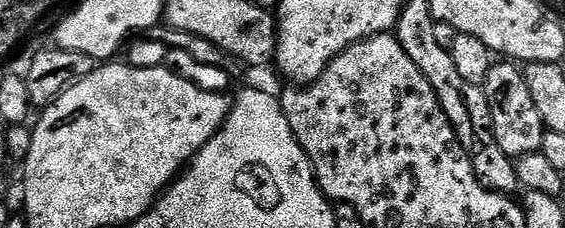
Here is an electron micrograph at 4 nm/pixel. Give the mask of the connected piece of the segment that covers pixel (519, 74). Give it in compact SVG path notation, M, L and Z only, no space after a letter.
M498 62L489 70L483 86L491 105L491 121L495 139L499 141L499 149L503 149L503 153L507 153L514 161L540 152L547 128L535 105L535 97L531 97L526 72L509 63Z

